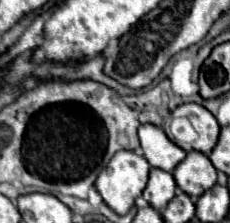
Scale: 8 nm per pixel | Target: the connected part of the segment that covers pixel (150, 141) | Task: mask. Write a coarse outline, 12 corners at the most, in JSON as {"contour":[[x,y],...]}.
{"contour":[[140,125],[144,157],[152,167],[174,171],[186,157],[158,125]]}

